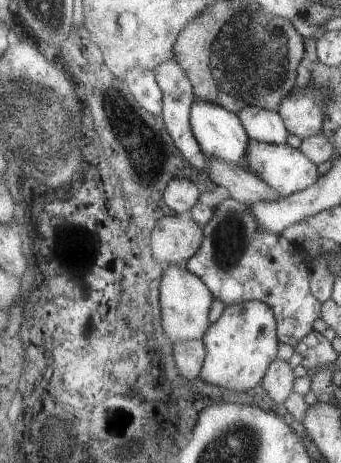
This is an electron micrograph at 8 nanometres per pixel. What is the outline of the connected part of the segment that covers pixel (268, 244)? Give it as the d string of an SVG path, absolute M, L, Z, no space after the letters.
M233 196L214 207L213 219L204 227L204 242L200 250L185 265L189 271L204 279L213 295L226 306L258 300L269 304L277 318L280 343L287 343L294 349L307 335L315 331L315 321L321 319L321 301L309 289L311 268L303 259L299 245L285 239L281 233L261 229L253 209L247 203L237 201Z

